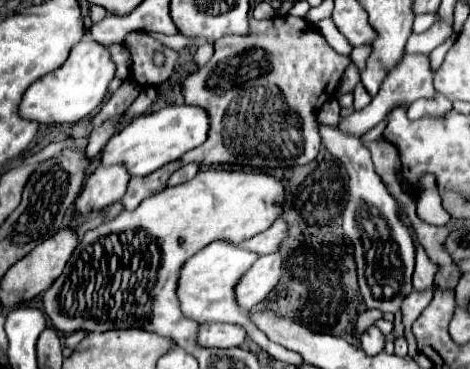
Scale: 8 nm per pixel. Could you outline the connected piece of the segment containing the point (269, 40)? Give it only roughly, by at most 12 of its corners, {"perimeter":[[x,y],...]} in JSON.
{"perimeter":[[301,17],[249,21],[183,83],[201,147],[133,177],[131,211],[189,161],[257,171],[321,149],[349,57]]}

